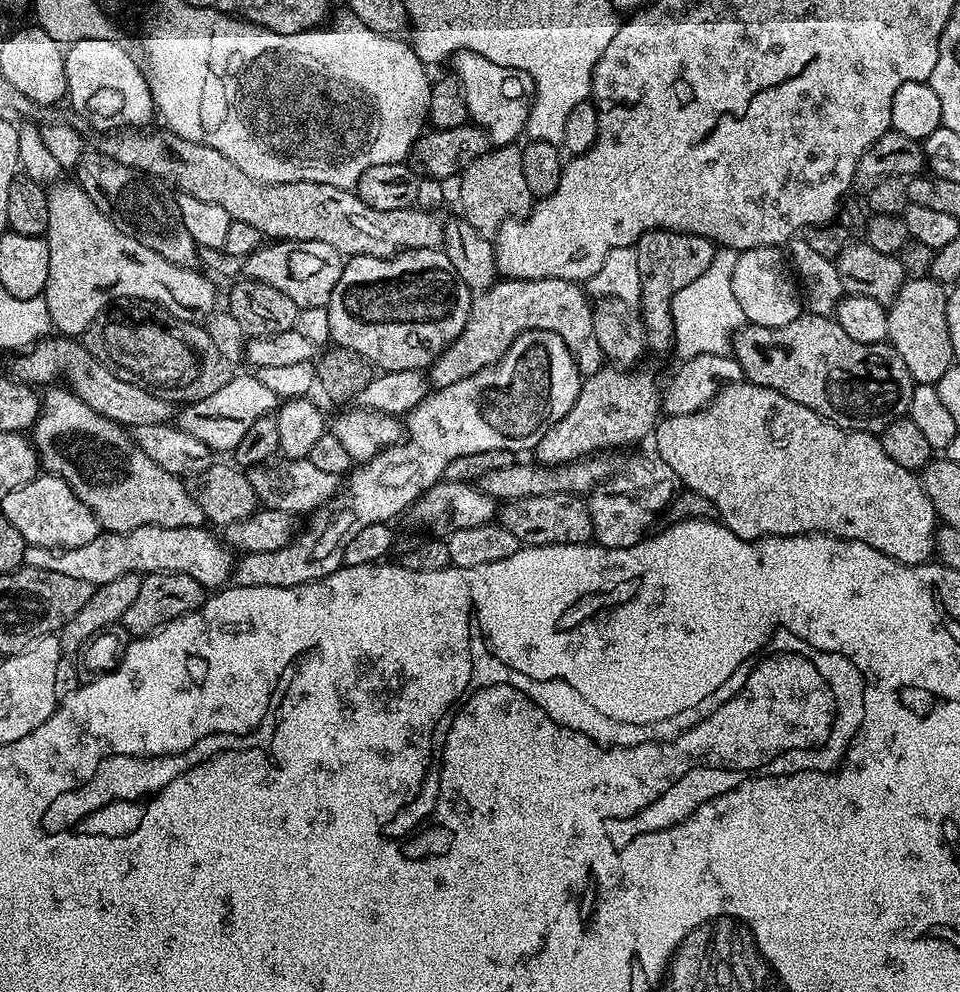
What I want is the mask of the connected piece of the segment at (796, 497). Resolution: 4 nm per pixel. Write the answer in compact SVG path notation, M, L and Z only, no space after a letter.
M751 382L728 384L721 388L720 393L713 398L712 403L707 404L702 410L694 414L682 414L681 416L664 416L657 423L654 431L656 438L655 455L660 456L674 470L678 481L687 491L697 492L710 502L714 502L719 523L728 527L738 538L743 540L760 540L763 536L811 536L823 534L826 536L838 536L842 540L857 540L866 546L874 546L882 554L894 558L903 564L926 564L933 559L936 550L936 530L938 517L930 498L926 494L921 477L917 473L906 470L882 450L882 442L879 435L871 432L850 432L846 428L840 428L828 420L822 419L817 412L770 390L766 386L758 386Z

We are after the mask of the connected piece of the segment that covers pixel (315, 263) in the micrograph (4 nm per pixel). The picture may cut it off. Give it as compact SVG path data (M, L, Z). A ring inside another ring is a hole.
M277 240L265 243L250 255L243 257L242 264L244 264L243 275L247 279L266 282L274 286L274 290L282 290L282 294L286 294L286 298L290 298L290 302L294 302L300 310L323 309L328 303L330 294L334 294L334 286L338 286L338 278L344 269L344 260L340 252L334 250L334 246L326 242L306 242L305 240Z

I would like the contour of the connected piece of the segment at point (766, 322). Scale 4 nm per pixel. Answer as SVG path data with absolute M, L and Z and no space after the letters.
M775 245L749 248L736 259L731 286L734 298L742 307L744 319L748 324L777 328L789 325L803 315L804 304L801 295L796 295L793 282L786 276L788 264L781 252L783 251Z

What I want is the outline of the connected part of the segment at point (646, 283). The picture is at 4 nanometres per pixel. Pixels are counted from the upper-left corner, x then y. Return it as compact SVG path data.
M657 228L642 234L636 241L638 274L640 275L640 313L645 331L650 332L654 348L662 352L671 347L674 340L672 300L694 278L702 278L708 272L710 262L714 262L717 245L698 234L670 232Z

